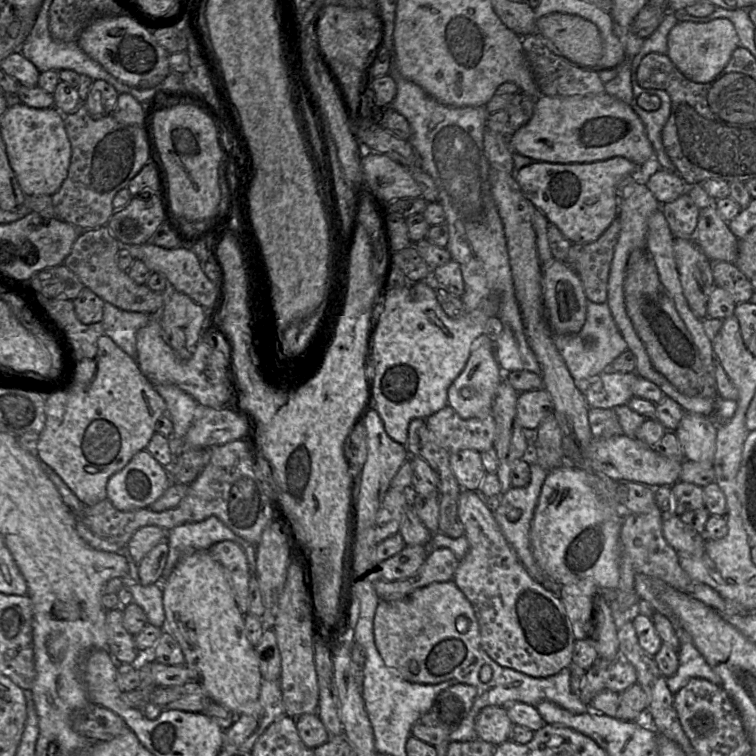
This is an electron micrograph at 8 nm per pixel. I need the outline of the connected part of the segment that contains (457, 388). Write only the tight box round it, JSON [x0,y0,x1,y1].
[448,342,503,419]

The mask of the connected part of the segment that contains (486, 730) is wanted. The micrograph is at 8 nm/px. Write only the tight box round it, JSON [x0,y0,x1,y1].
[475,706,513,746]

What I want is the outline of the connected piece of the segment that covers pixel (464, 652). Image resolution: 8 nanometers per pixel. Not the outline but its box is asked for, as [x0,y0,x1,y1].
[373,580,480,684]

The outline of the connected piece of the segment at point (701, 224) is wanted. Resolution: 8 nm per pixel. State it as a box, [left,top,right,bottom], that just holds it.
[694,204,739,263]

